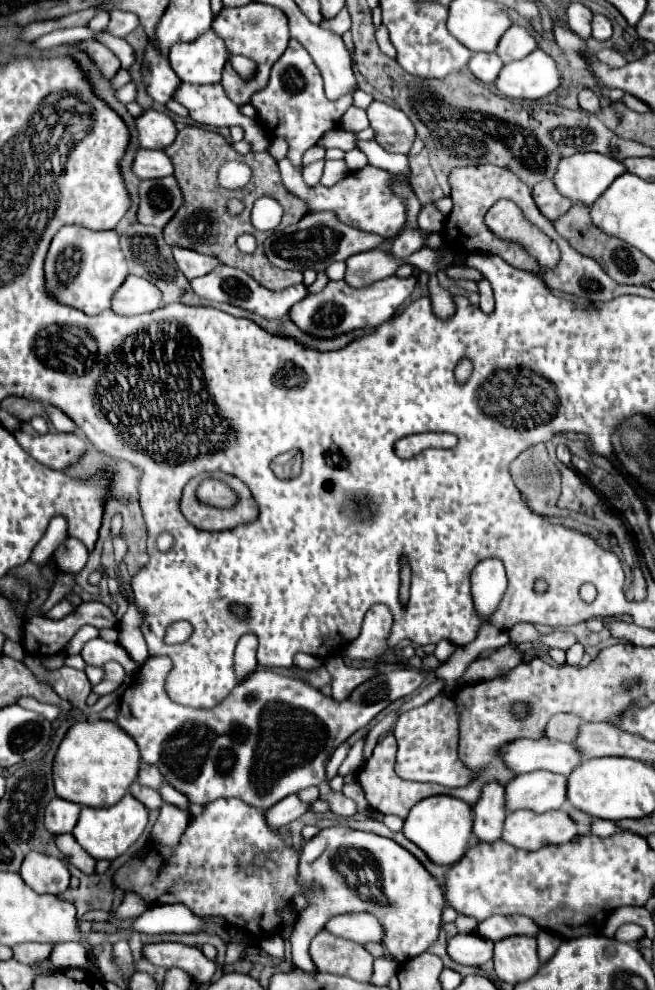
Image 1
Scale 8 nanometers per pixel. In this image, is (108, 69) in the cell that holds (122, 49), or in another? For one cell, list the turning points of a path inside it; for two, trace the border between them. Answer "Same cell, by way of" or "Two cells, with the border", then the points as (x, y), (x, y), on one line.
Two cells, with the border (97, 39), (101, 43), (104, 43), (111, 51), (113, 51), (113, 53), (120, 59), (122, 66)

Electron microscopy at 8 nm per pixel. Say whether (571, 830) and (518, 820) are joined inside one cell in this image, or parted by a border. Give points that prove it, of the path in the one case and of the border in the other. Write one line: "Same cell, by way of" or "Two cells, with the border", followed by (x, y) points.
Same cell, by way of (544, 822)

